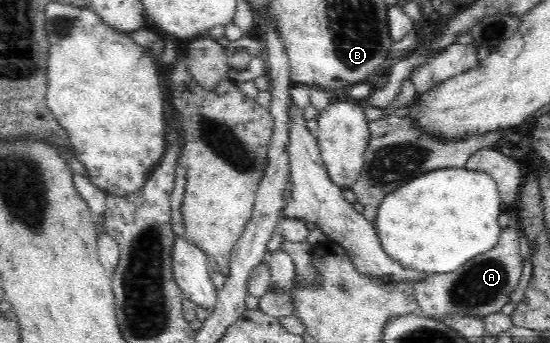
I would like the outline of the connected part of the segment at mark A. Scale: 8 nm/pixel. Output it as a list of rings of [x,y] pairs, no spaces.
[[[514,225],[501,229],[495,248],[465,261],[453,272],[429,275],[413,284],[413,295],[425,319],[443,320],[448,315],[487,317],[500,312],[511,300],[511,294],[523,274],[523,258],[519,251],[519,234]]]

